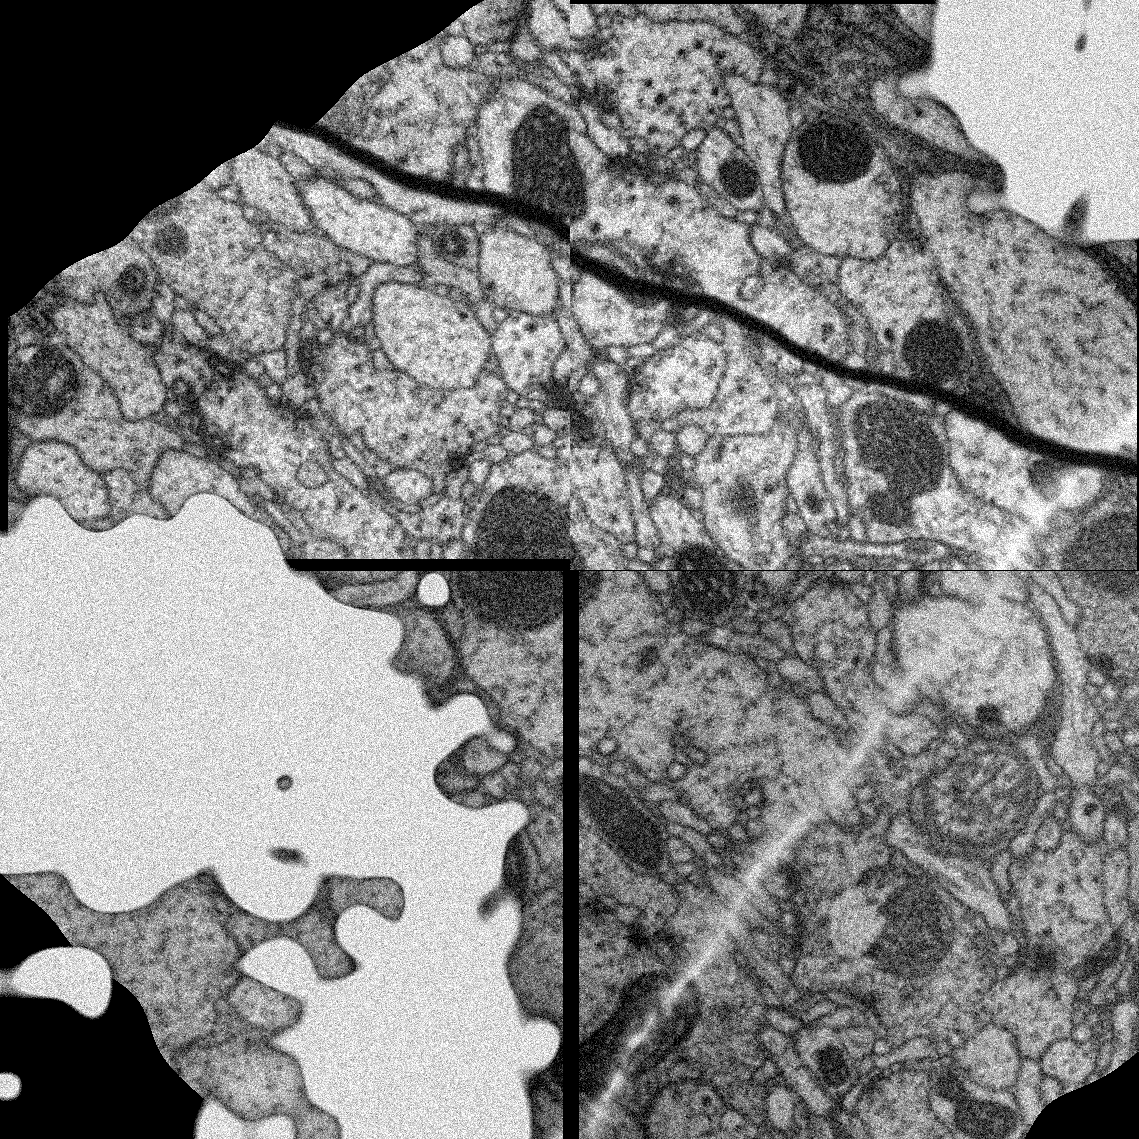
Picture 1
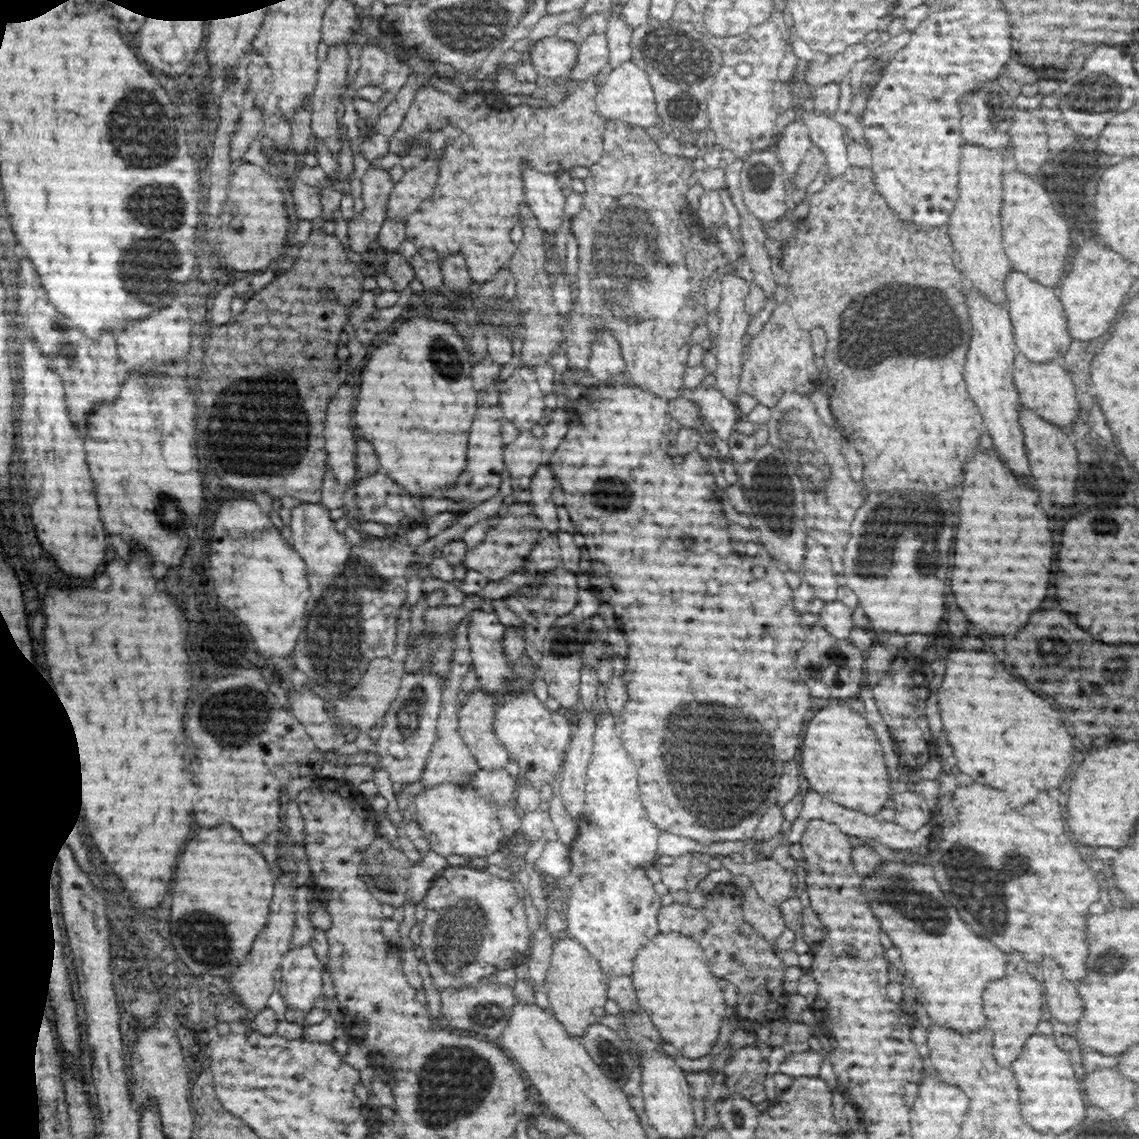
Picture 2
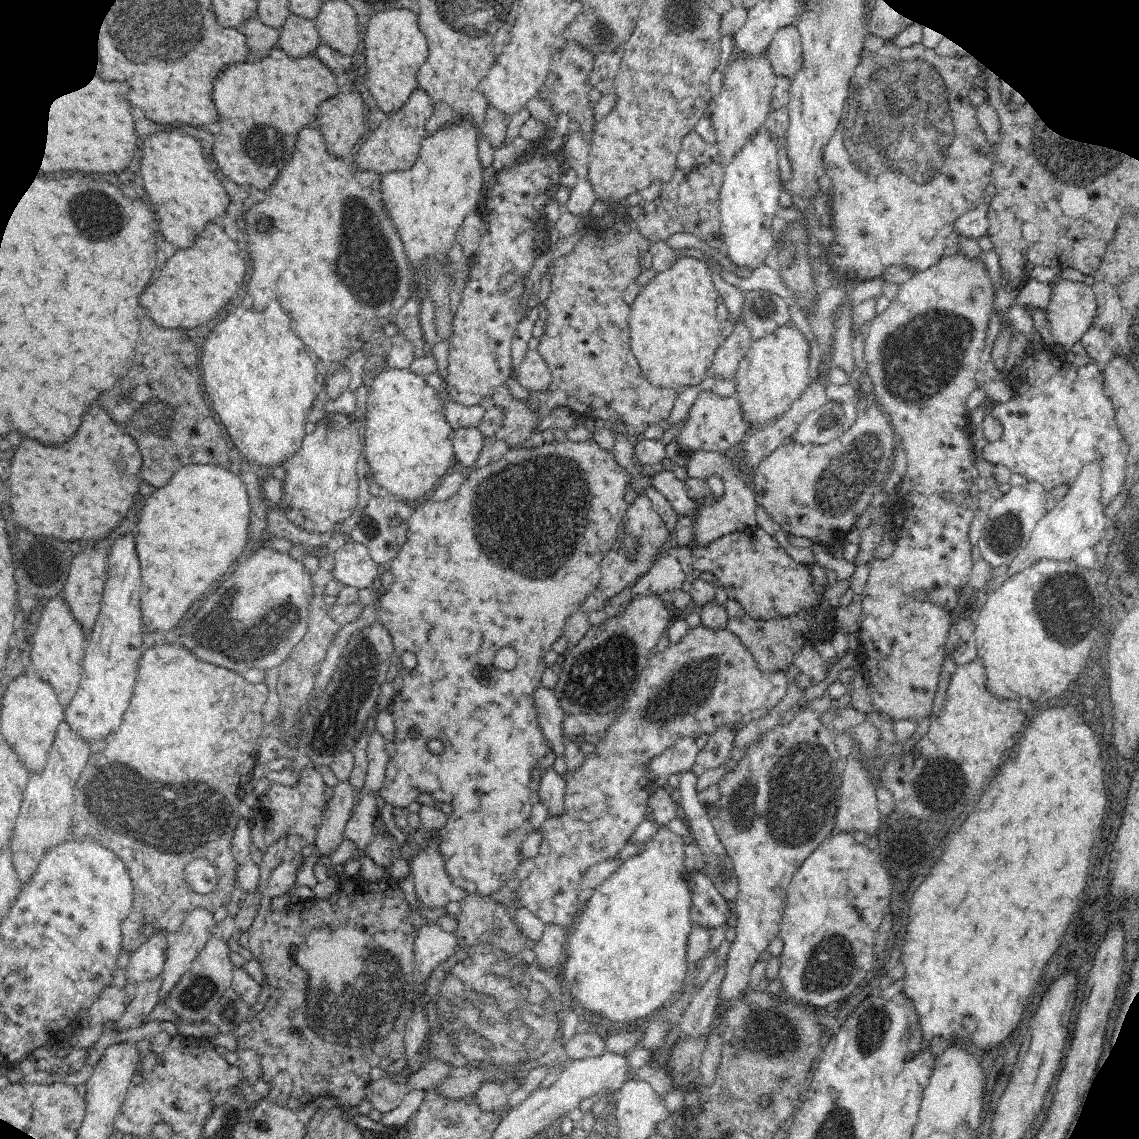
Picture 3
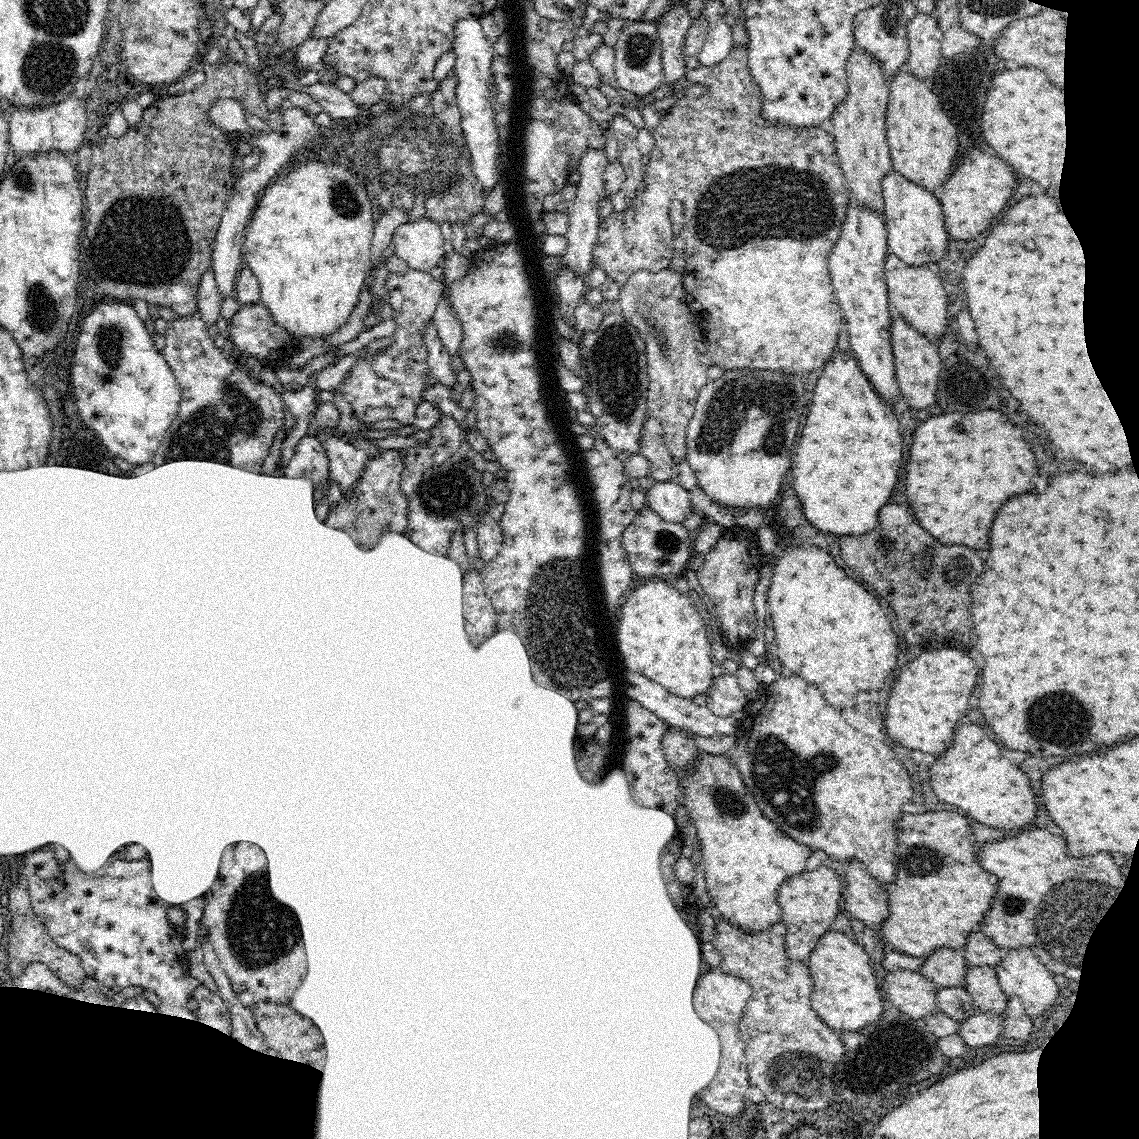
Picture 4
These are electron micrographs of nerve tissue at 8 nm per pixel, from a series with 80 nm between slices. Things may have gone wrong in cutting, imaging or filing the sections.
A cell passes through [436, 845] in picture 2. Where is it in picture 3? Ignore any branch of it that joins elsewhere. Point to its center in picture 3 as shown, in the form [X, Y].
[752, 568]

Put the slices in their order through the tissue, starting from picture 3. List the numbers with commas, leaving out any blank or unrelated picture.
3, 1, 4, 2

